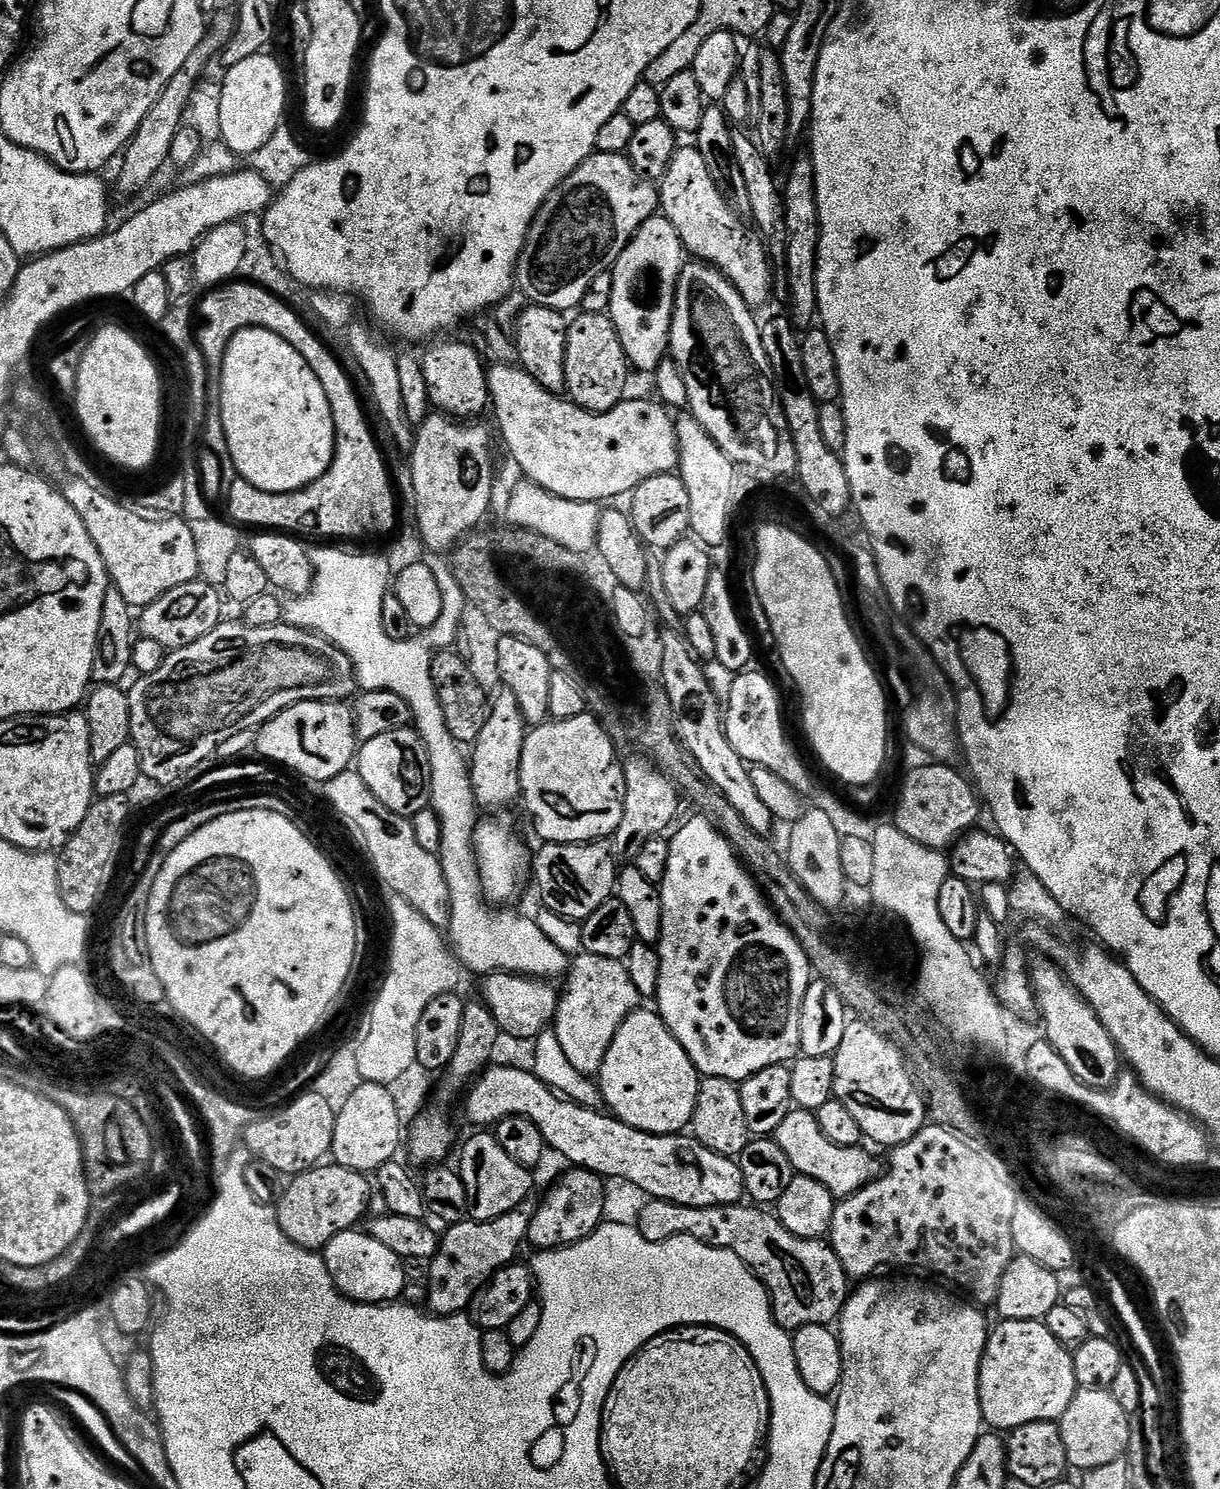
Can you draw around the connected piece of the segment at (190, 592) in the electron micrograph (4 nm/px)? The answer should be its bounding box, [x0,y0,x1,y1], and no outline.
[139,578,224,650]

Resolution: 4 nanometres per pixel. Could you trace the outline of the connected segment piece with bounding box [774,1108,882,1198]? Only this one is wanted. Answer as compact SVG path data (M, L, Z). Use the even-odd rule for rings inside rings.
M796 1108L790 1114L786 1114L786 1122L778 1126L774 1139L778 1146L782 1146L782 1150L786 1150L786 1158L790 1158L799 1175L822 1182L826 1190L830 1190L830 1194L837 1198L853 1196L882 1172L879 1162L864 1149L864 1146L847 1148L830 1142L830 1138L822 1134L816 1114L804 1108Z

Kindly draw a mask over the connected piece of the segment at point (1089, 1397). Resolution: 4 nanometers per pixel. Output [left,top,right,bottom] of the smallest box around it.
[1059,1388,1130,1473]

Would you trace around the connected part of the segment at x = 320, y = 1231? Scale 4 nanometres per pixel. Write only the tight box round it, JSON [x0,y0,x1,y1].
[274,1162,374,1250]

